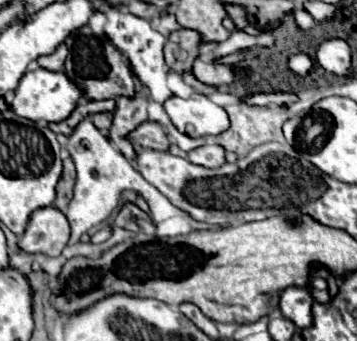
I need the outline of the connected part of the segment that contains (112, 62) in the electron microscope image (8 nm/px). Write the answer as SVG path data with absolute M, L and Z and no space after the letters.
M86 25L80 27L78 31L70 33L66 37L66 47L68 47L68 59L66 59L66 75L84 89L84 97L86 99L106 99L106 97L120 97L120 95L128 95L134 97L136 93L136 85L132 81L132 73L128 69L128 65L122 59L122 53L108 41L102 37L96 37Z

